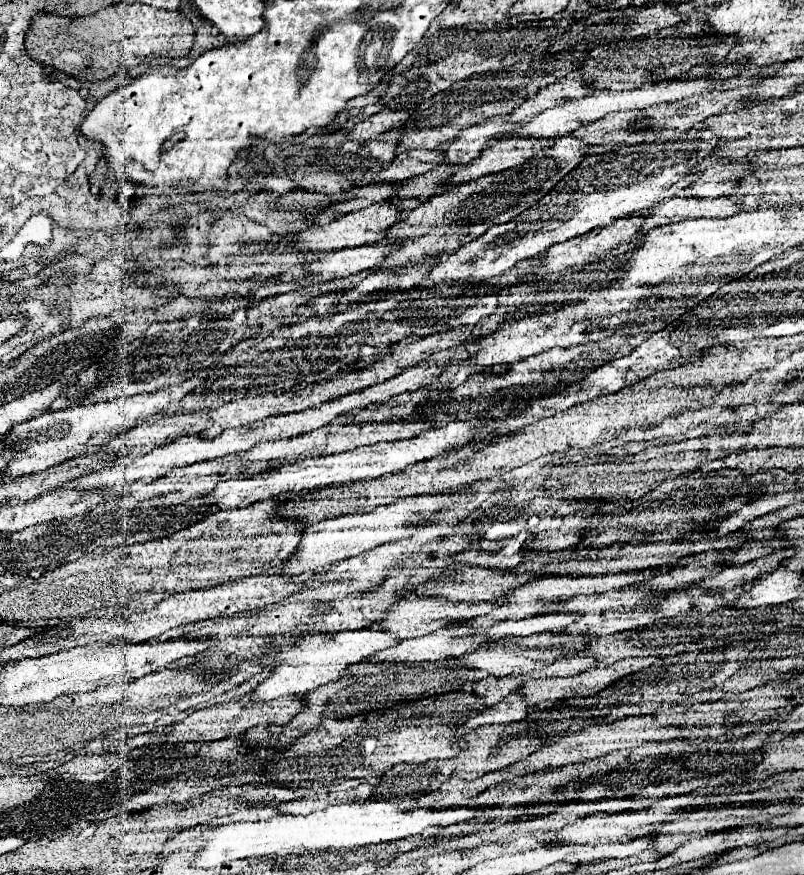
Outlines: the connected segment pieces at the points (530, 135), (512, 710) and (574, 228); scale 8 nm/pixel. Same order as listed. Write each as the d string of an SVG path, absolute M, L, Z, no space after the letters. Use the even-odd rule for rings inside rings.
M672 81L672 83L660 83L660 85L650 85L650 87L640 87L640 89L634 89L634 91L598 91L594 95L588 95L588 97L582 97L580 101L566 101L562 107L552 107L552 109L546 109L542 113L538 113L538 117L532 117L532 121L528 123L522 123L518 127L518 131L514 133L508 133L508 137L520 137L520 139L554 139L554 137L562 137L562 135L568 135L596 119L602 119L604 115L612 113L612 111L624 111L624 109L642 109L642 107L648 107L648 105L656 105L656 103L662 103L662 101L676 101L676 99L682 99L686 97L688 93L704 93L708 95L710 91L718 89L718 85L708 85L706 81L690 81L692 87L688 89L688 85L680 83L680 81Z
M512 693L504 701L488 707L486 711L472 715L462 725L462 729L458 729L458 733L472 731L480 725L508 725L508 723L514 723L514 721L522 721L522 719L526 719L526 711L528 711L526 701L518 693Z
M704 130L701 148L690 147L682 153L634 153L634 155L588 155L582 163L572 169L562 181L546 193L544 199L534 203L530 209L522 211L508 223L492 225L478 239L462 245L460 249L448 253L440 259L440 265L428 273L428 281L418 285L418 289L430 289L448 279L460 285L480 285L490 277L502 275L506 269L514 267L518 261L544 253L548 247L556 243L564 243L568 239L580 237L594 227L612 225L618 217L624 217L632 211L652 207L662 199L676 197L680 189L684 189L692 179L688 171L696 167L710 151L716 147L716 134ZM566 215L566 217L564 217Z

